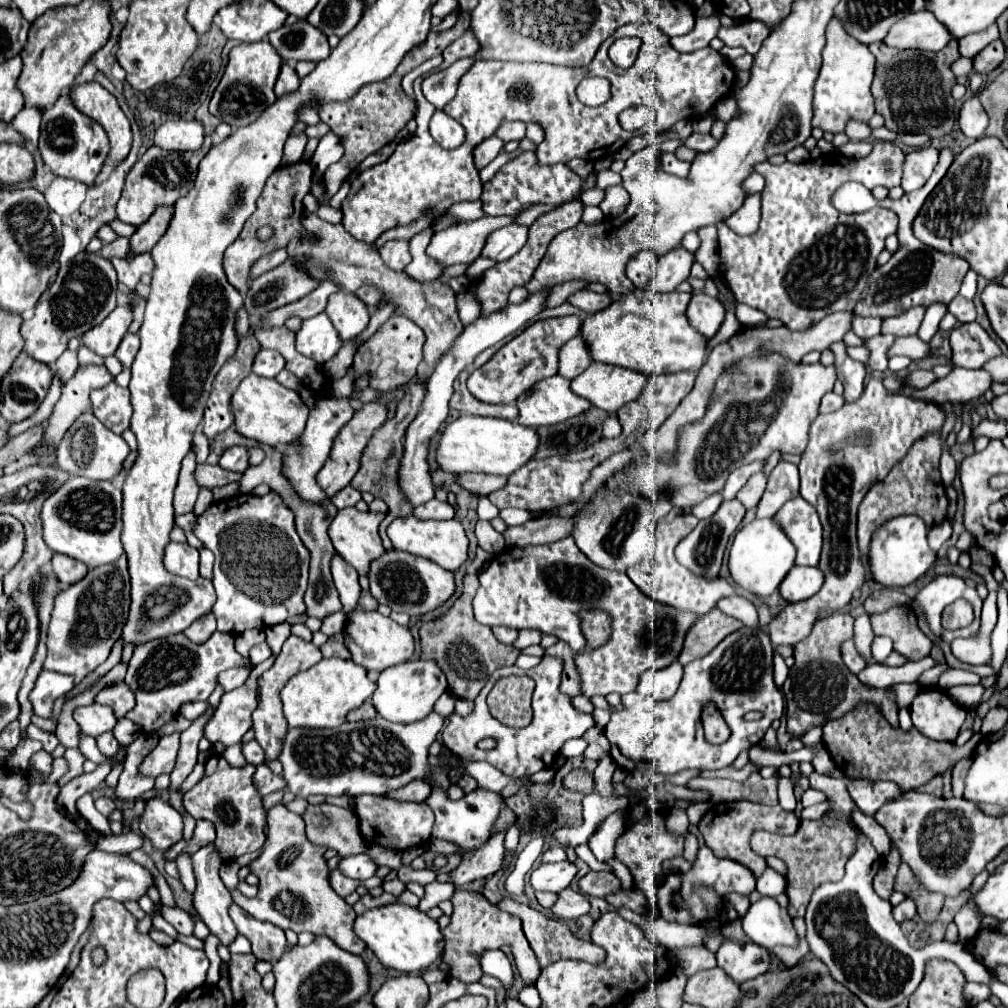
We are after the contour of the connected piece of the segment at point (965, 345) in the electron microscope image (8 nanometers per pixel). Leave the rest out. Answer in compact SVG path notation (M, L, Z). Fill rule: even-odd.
M976 321L954 327L950 333L950 347L952 363L966 369L980 369L988 359L1000 355L1000 347Z

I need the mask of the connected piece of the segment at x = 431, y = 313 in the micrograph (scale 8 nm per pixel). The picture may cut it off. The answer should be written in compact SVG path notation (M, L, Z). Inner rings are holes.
M304 213L300 219L302 227L308 237L294 237L288 243L288 255L302 257L306 255L308 271L312 271L312 277L318 277L318 281L336 281L344 291L358 291L360 287L376 287L382 291L382 301L396 307L396 313L402 313L404 317L412 319L428 337L428 343L424 345L424 361L426 365L434 365L440 361L442 353L446 353L452 345L452 341L462 333L464 325L460 323L458 311L456 311L456 293L450 289L450 285L434 281L416 281L404 271L392 271L388 269L378 255L376 245L368 245L362 241L356 241L342 223L332 225L322 221L314 213Z

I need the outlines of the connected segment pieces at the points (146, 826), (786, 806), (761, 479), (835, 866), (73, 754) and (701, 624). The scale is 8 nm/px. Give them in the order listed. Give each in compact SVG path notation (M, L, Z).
M152 797L140 815L140 831L156 849L166 851L182 839L182 815L166 799Z
M780 776L778 783L779 805L786 811L794 811L797 805L797 800L794 796L794 784L789 778L782 776Z
M760 471L748 479L748 483L744 485L744 489L740 489L740 493L736 493L736 499L746 507L746 511L758 505L764 493L764 485L766 485L766 475Z
M824 817L824 821L804 819L794 835L774 835L768 831L756 831L752 835L752 849L758 855L776 855L788 865L786 895L790 899L788 913L792 919L804 917L812 889L826 881L840 881L844 877L844 865L848 857L856 851L856 829L850 821L852 819L836 821L834 817Z
M68 749L64 757L66 757L68 763L70 763L70 771L68 771L60 781L58 781L58 785L66 785L70 779L74 779L74 777L78 777L78 775L84 773L84 771L82 771L82 765L84 765L86 757L84 757L78 749Z
M718 609L708 611L688 629L686 639L684 639L684 647L678 655L678 661L682 665L686 665L694 659L708 655L726 635L734 633L738 627L742 627L742 623L738 619L728 617Z

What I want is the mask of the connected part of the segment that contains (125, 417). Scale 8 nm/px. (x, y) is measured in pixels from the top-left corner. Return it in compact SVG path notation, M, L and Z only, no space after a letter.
M114 381L104 389L94 389L90 393L94 415L114 433L122 433L130 427L130 415L133 413L130 405L130 391L118 387Z

